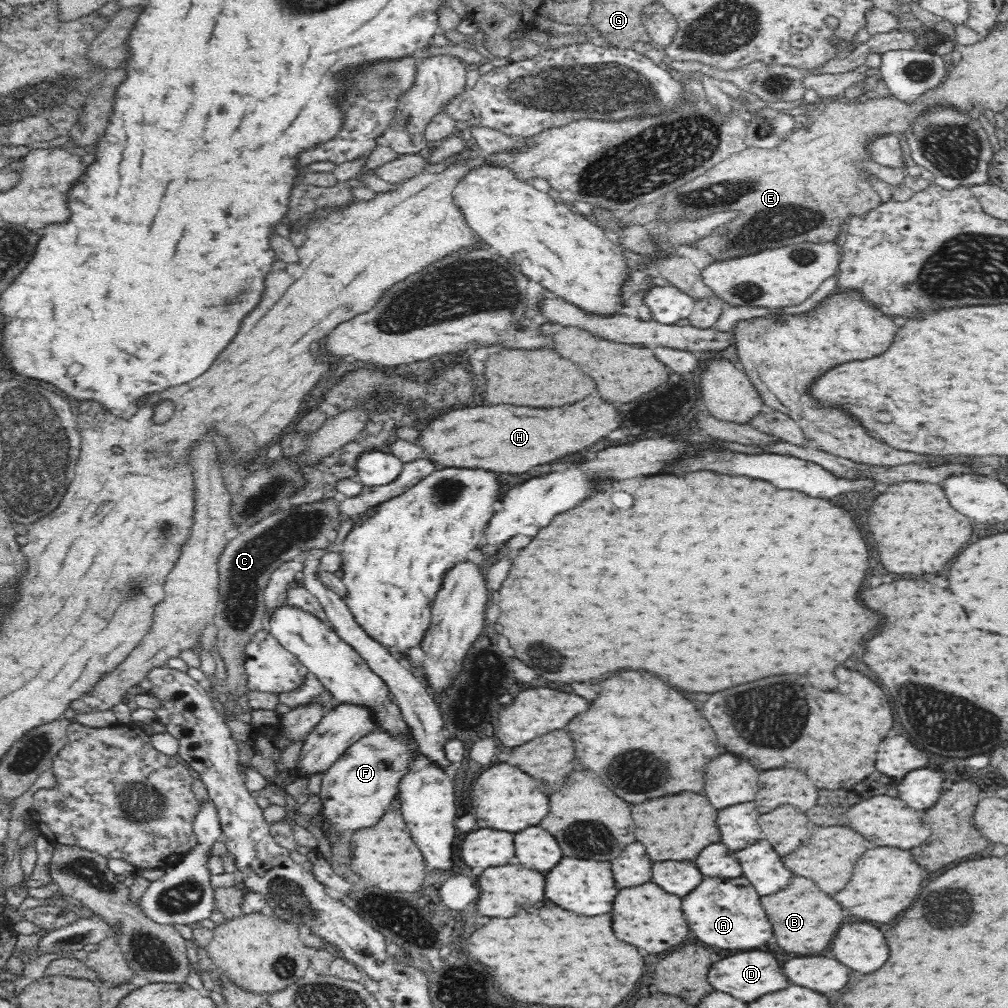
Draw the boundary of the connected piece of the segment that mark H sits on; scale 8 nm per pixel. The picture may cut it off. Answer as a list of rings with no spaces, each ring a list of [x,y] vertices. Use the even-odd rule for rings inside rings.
[[[588,396],[582,402],[562,406],[562,408],[516,408],[510,404],[498,404],[498,406],[478,406],[478,408],[464,408],[444,414],[440,420],[434,420],[426,430],[420,430],[418,444],[430,454],[432,460],[438,460],[440,464],[458,466],[458,468],[480,468],[488,472],[508,472],[508,474],[522,474],[528,472],[532,466],[538,464],[550,464],[558,458],[564,458],[568,454],[580,452],[602,438],[606,438],[610,432],[618,430],[622,426],[622,414],[618,408],[610,402],[606,402],[600,396]]]

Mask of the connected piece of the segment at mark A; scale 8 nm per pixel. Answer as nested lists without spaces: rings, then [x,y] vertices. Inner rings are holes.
[[[704,878],[694,892],[682,898],[682,910],[694,936],[708,946],[722,950],[754,950],[772,940],[772,928],[760,906],[760,896],[746,878]]]

